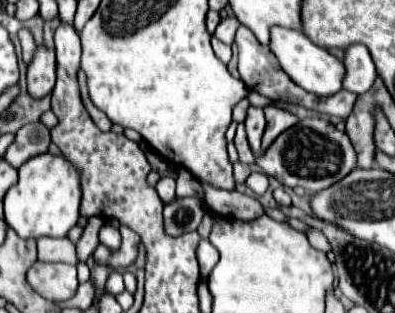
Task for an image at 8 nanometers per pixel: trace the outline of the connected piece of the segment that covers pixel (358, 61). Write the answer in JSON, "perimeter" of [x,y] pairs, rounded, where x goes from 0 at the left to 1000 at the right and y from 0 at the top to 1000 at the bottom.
{"perimeter":[[[899,137],[894,150],[873,157],[873,252],[868,252],[868,284],[889,291],[889,297],[924,297],[934,291],[934,278],[944,272],[954,227],[949,227],[949,201],[929,163],[924,144]]]}

